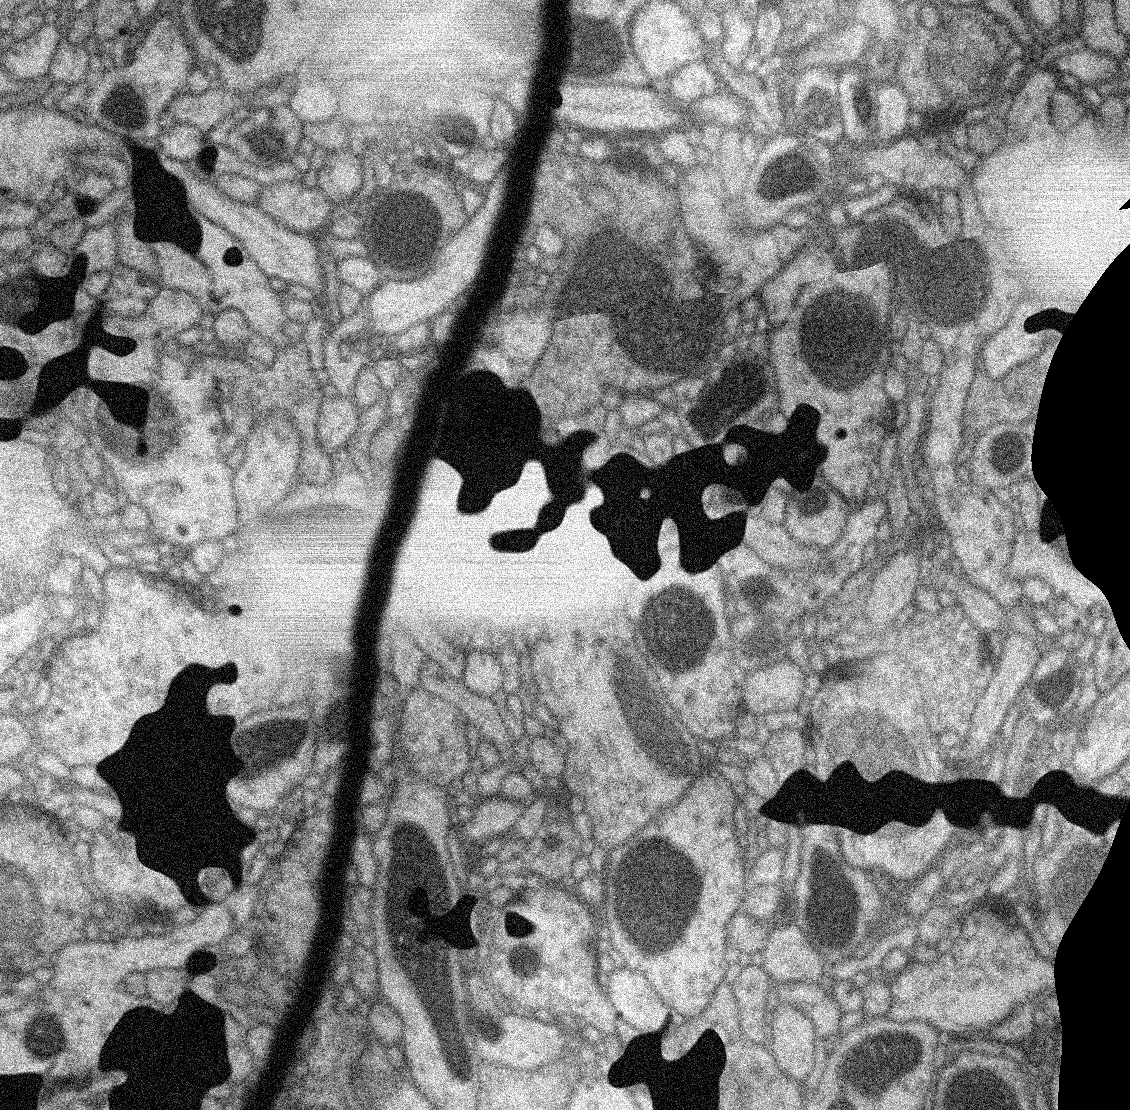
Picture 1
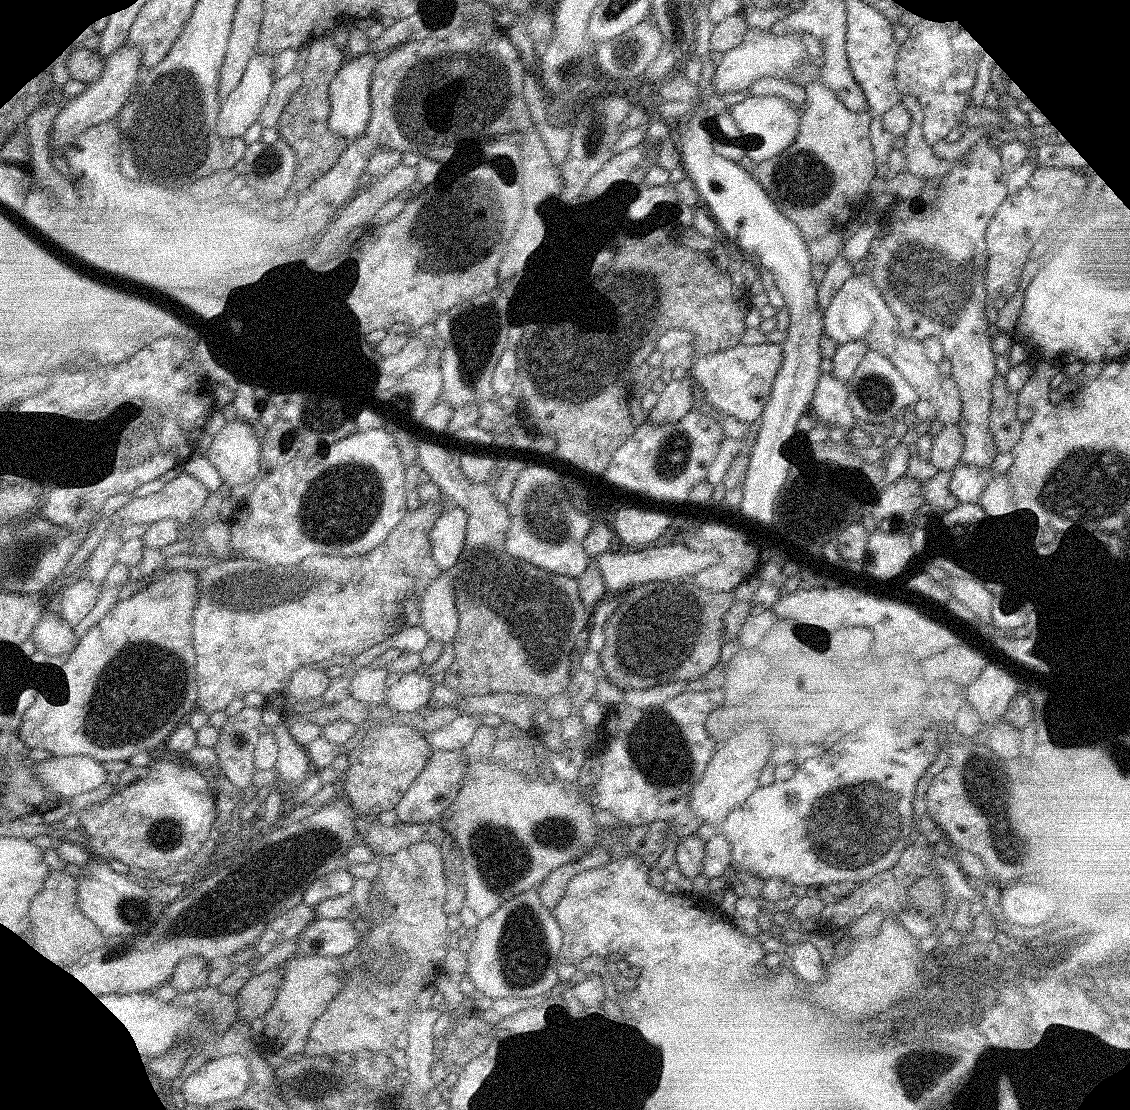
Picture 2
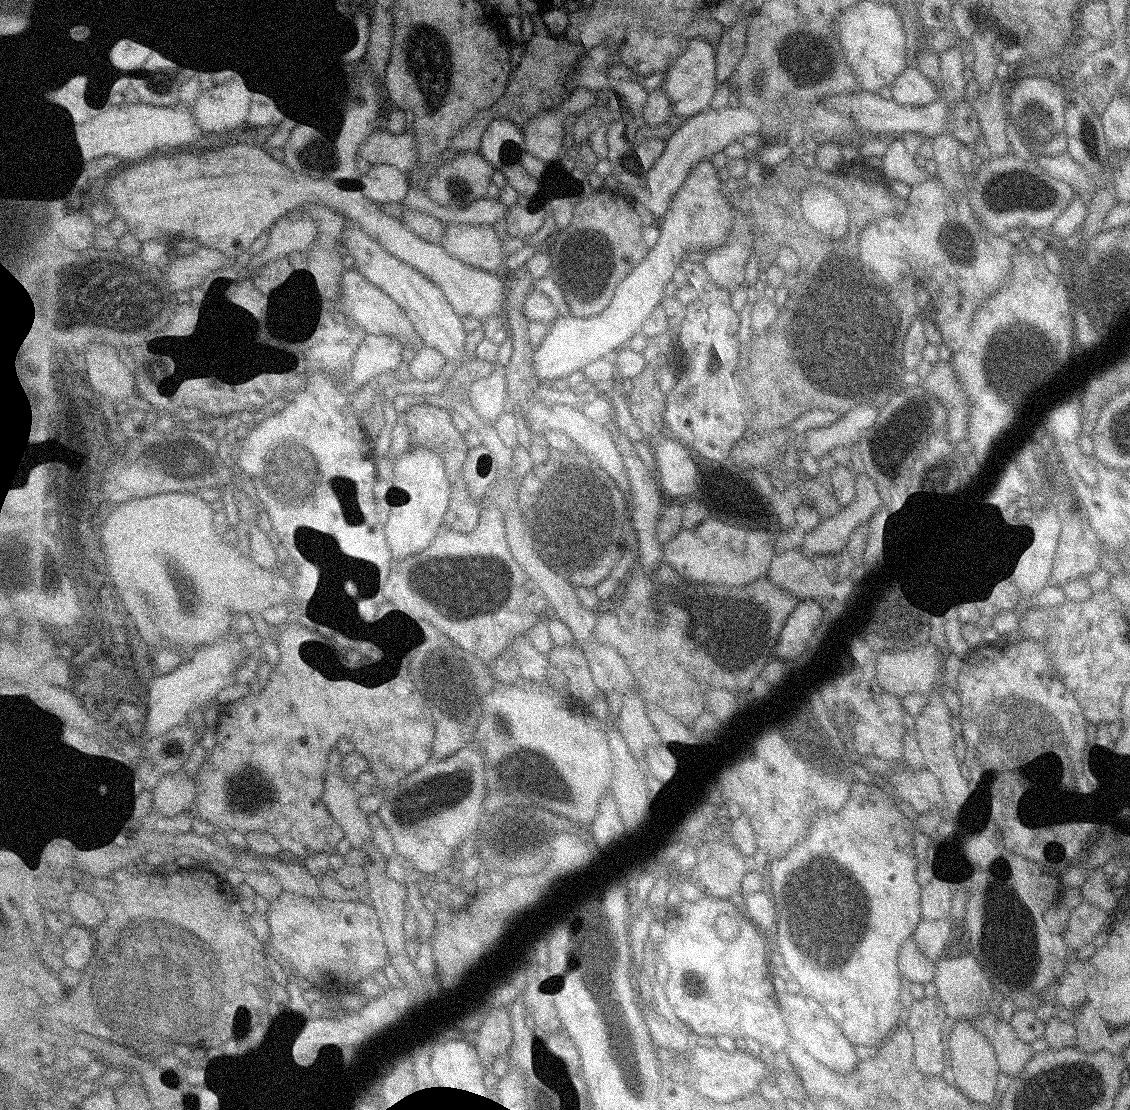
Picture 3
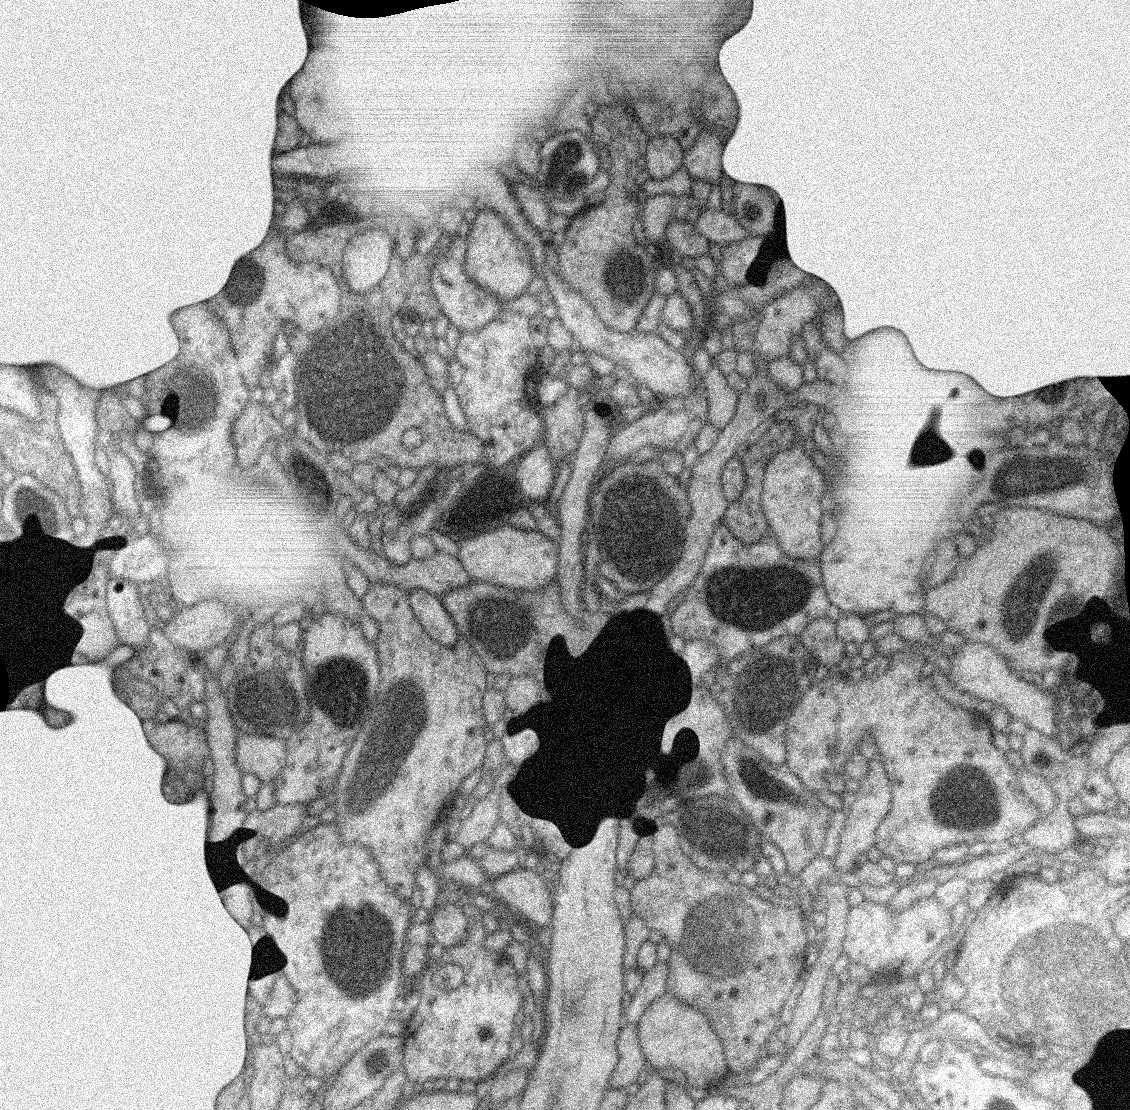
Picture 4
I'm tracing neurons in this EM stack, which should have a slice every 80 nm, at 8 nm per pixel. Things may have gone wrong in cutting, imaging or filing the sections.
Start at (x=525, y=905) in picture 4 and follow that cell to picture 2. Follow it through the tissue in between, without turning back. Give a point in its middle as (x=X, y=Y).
(x=291, y=763)

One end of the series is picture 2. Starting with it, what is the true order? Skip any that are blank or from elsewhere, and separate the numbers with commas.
2, 1, 3, 4

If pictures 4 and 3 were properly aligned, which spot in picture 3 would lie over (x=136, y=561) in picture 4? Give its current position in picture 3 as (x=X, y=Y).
(x=1023, y=478)

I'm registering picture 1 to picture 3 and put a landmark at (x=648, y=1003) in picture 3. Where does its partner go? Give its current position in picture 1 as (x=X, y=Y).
(x=476, y=981)

